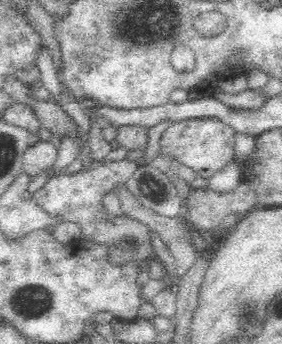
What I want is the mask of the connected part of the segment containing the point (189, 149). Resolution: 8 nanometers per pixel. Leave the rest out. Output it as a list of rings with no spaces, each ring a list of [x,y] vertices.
[[[200,118],[200,120],[182,120],[172,124],[160,140],[160,154],[178,158],[184,166],[190,166],[198,178],[210,178],[232,164],[236,156],[236,132],[222,124],[220,120]]]

